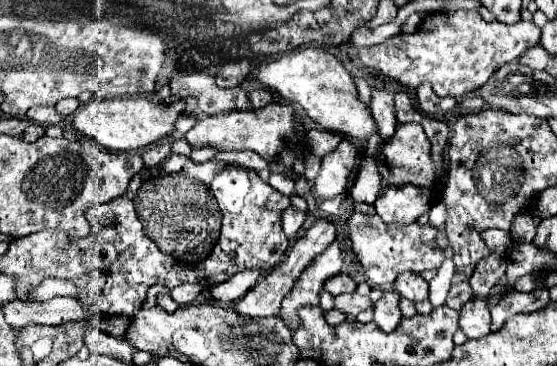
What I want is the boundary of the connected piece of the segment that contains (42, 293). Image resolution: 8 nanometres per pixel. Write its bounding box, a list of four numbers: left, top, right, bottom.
[35,279,77,301]

